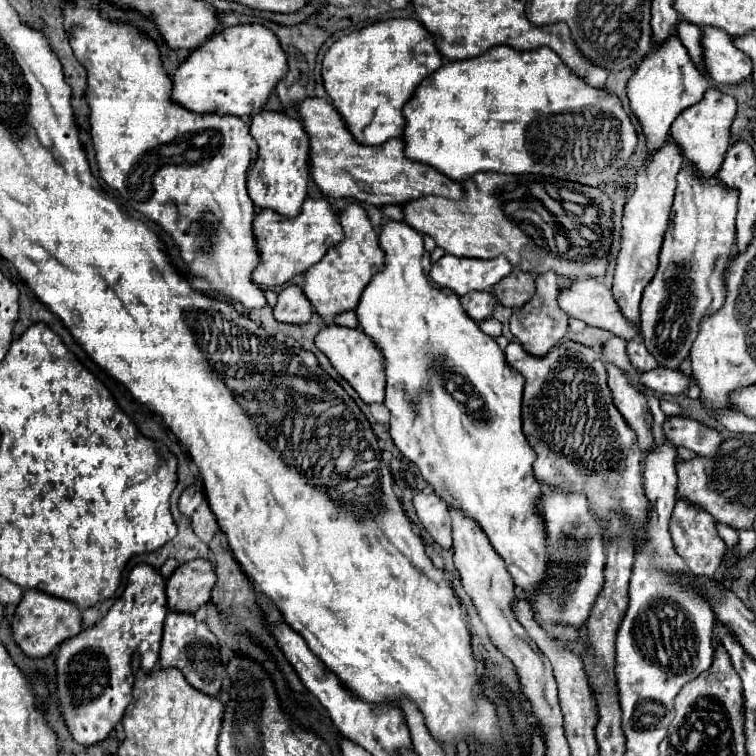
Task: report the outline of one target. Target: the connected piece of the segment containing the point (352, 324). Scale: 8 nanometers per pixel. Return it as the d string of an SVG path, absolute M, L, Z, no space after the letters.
M342 312L334 318L336 324L346 326L346 328L358 328L358 320L356 320L356 312Z

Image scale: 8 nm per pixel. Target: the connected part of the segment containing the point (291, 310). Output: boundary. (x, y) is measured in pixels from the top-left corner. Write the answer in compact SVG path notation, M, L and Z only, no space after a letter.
M284 286L278 292L278 304L274 306L274 318L286 324L306 324L312 316L312 304L306 300L300 286Z

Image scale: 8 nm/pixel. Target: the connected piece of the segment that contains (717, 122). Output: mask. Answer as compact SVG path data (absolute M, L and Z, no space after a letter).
M708 90L704 98L684 110L674 122L670 130L670 140L678 144L682 156L694 166L698 178L712 178L724 160L724 154L730 146L730 124L736 114L736 100L720 90Z

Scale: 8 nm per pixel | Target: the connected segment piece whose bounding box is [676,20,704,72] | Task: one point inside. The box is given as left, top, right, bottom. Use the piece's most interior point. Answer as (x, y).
(688, 34)

